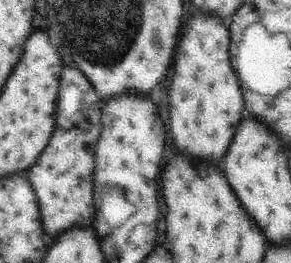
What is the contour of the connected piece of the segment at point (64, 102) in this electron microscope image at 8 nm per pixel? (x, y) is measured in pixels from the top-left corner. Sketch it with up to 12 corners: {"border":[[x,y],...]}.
{"border":[[63,69],[57,129],[29,181],[45,233],[95,221],[103,101]]}

